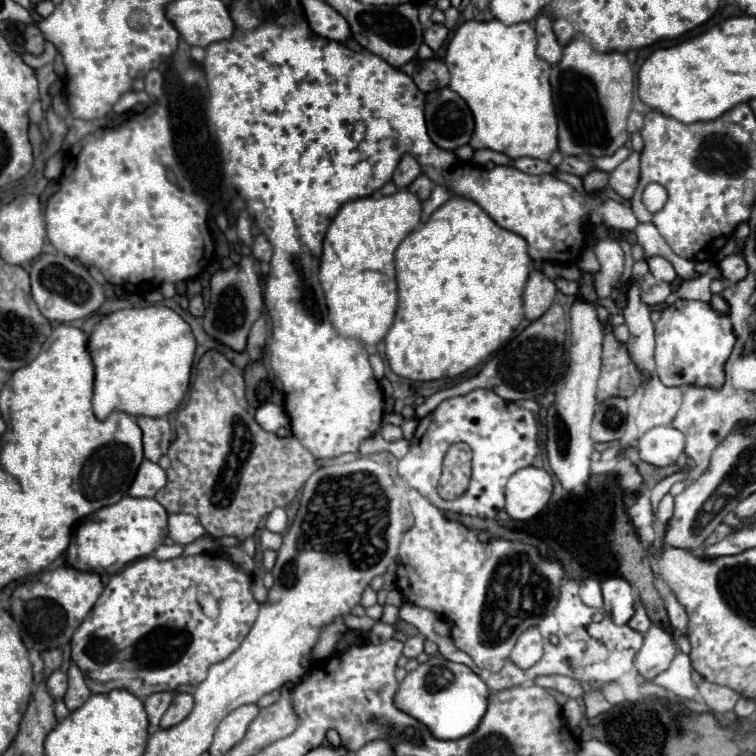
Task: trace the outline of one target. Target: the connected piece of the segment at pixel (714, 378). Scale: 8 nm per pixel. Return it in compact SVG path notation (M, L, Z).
M676 300L662 310L656 328L656 376L664 386L696 384L700 388L720 388L726 380L724 366L736 344L736 334L728 316L718 314L710 304L698 300Z

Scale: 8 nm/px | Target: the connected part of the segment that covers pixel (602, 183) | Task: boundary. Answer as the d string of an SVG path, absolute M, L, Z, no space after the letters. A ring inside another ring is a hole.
M590 172L588 176L584 176L586 192L598 192L604 190L606 186L608 186L608 174L604 172Z

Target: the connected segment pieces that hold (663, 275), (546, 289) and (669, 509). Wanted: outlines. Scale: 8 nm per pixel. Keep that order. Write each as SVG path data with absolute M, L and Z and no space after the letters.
M652 256L652 258L648 258L648 266L650 266L650 272L654 274L656 280L662 280L662 282L668 282L668 284L672 284L676 280L676 272L666 258Z
M532 270L524 288L524 316L532 322L538 320L554 302L556 286L540 270Z
M666 494L662 498L662 502L658 504L658 510L656 510L656 516L658 516L658 524L664 528L668 524L668 520L672 518L672 512L674 512L674 498L670 494Z

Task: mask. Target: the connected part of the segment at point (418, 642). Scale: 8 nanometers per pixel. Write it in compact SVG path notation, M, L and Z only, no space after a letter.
M422 634L408 638L406 644L404 644L404 656L408 656L408 658L416 658L416 656L424 650L424 642L426 642L426 638L424 638Z

